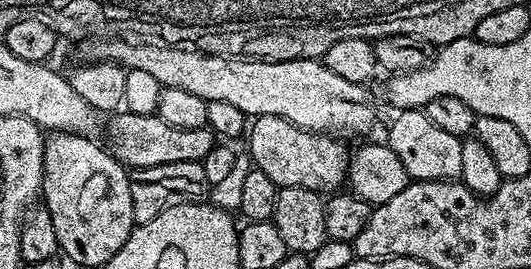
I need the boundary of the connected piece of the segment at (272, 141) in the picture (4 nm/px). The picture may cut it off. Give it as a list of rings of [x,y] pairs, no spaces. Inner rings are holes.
[[[264,115],[248,129],[250,150],[248,156],[253,164],[272,183],[279,187],[304,187],[315,191],[334,191],[343,184],[348,168],[348,149],[341,140],[324,133],[309,133],[307,129],[296,127],[288,119],[276,115]]]

